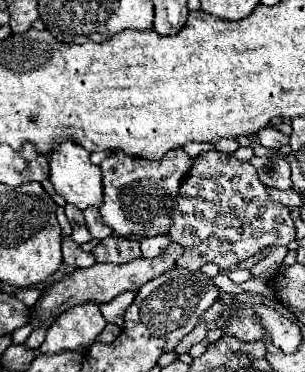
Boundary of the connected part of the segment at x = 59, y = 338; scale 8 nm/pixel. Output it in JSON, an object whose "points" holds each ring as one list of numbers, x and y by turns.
{"points":[[85,302,69,308,47,330,47,338,41,344,41,352,61,352,61,350,77,350,79,346,87,346,97,340,101,330,107,326,99,304]]}

